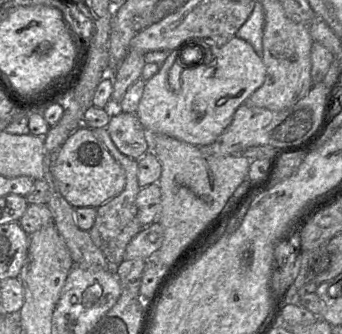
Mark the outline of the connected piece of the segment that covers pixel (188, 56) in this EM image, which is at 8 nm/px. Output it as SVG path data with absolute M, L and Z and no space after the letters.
M232 37L226 44L218 46L211 38L192 38L186 40L178 48L171 51L165 62L161 65L160 70L151 79L146 81L143 95L139 101L136 116L140 123L147 131L149 135L162 134L173 137L180 141L195 145L195 146L206 146L212 144L221 133L231 123L233 116L237 109L244 104L247 99L259 89L265 81L266 67L260 56L257 55L254 48L247 41L237 37Z

